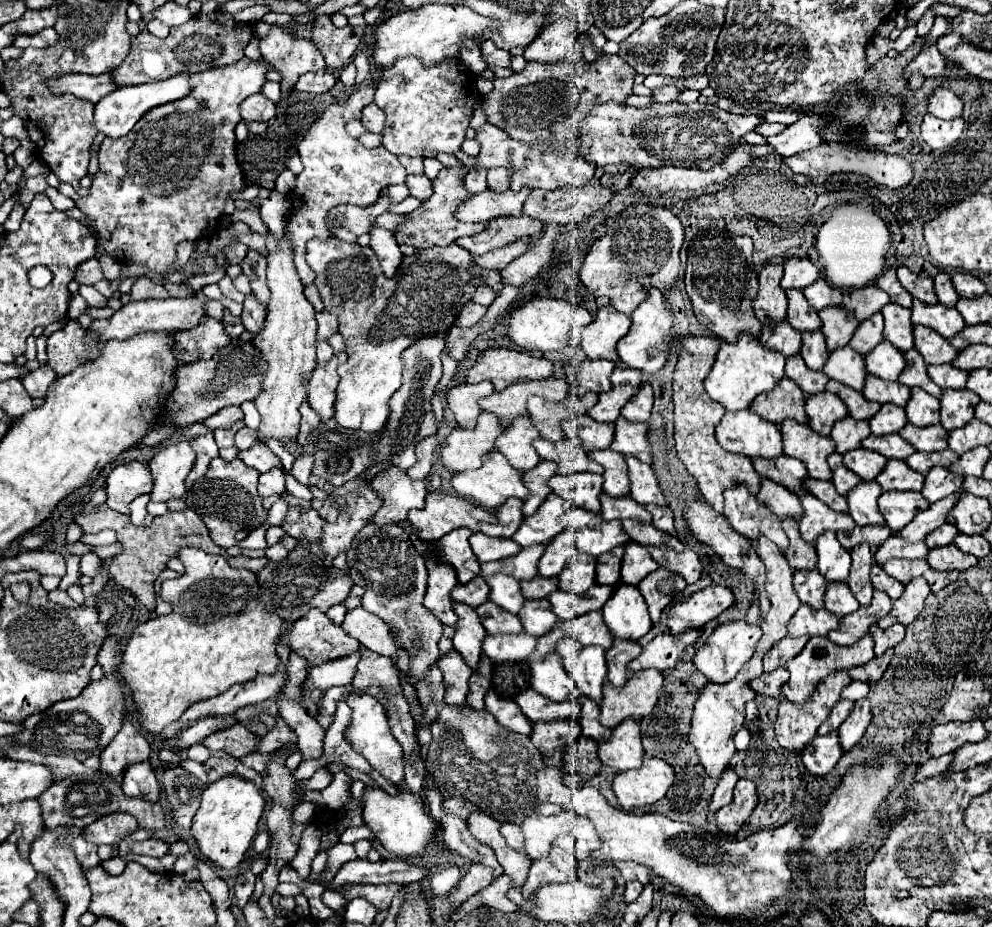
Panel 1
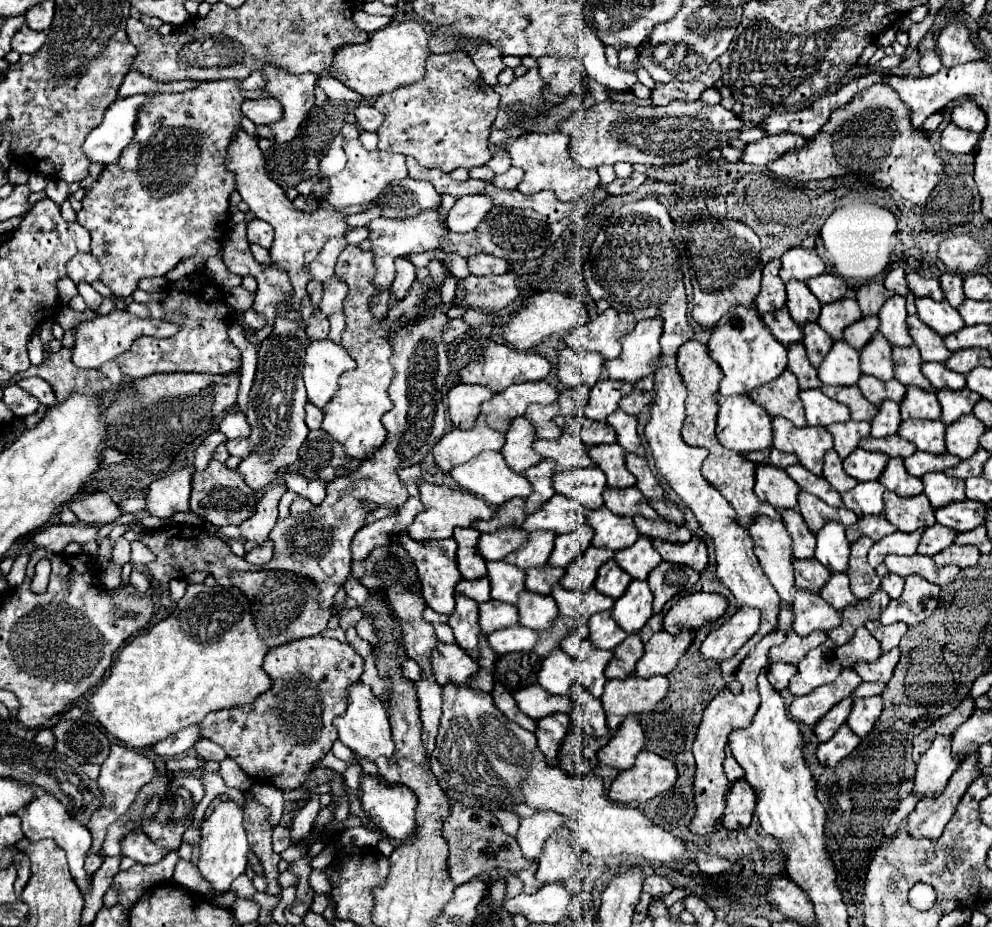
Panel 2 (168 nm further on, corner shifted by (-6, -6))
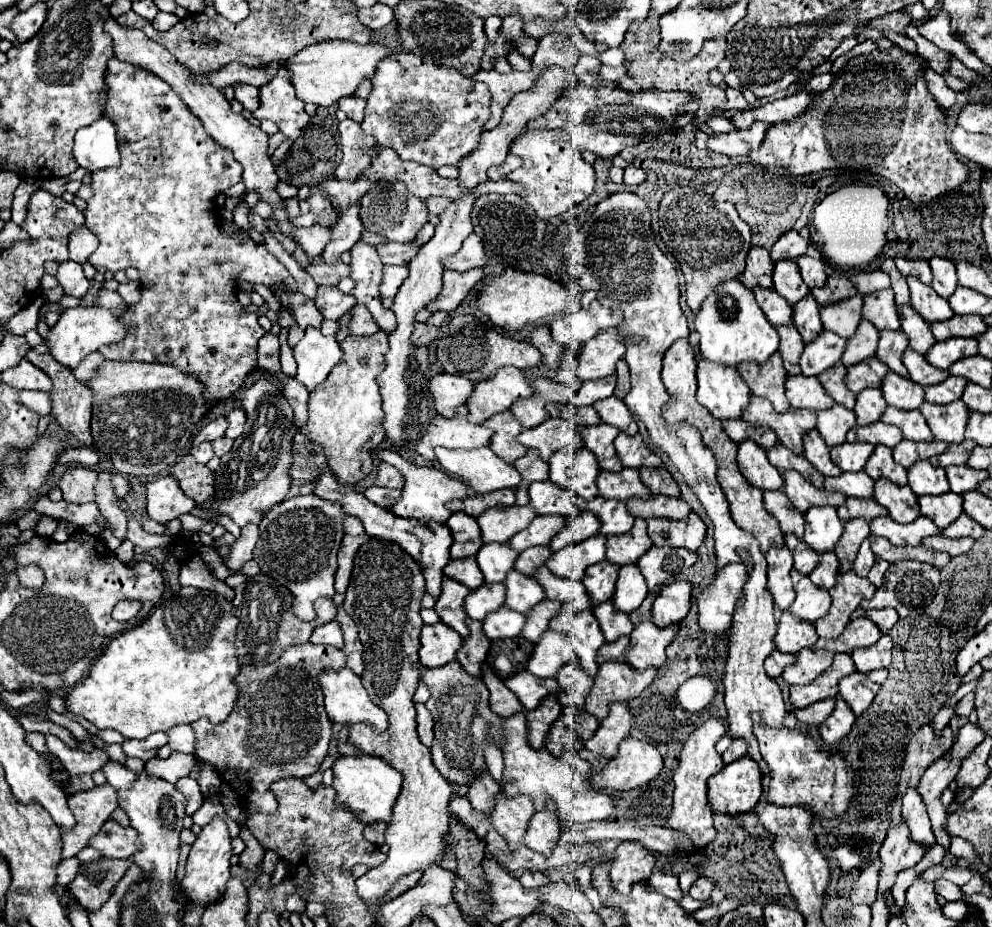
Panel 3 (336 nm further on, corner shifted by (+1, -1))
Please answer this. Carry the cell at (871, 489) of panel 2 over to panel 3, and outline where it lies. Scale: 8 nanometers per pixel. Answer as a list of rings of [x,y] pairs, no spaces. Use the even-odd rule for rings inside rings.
[[[865,471],[841,473],[839,477],[825,477],[827,491],[841,491],[849,497],[873,497],[873,479]]]

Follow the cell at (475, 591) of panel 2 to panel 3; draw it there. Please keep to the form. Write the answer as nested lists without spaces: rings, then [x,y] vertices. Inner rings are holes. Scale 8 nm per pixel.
[[[469,557],[469,559],[451,559],[447,565],[445,565],[445,575],[447,577],[455,577],[459,583],[475,589],[479,587],[481,583],[485,583],[483,579],[483,573],[475,561],[475,557]]]

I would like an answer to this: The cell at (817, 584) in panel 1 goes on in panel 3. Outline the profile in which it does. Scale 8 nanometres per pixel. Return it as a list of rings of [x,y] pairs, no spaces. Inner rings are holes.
[[[785,535],[785,547],[793,553],[795,559],[795,569],[801,571],[803,575],[809,575],[809,571],[813,571],[813,567],[817,567],[819,563],[819,555],[801,539],[797,539],[795,535]]]

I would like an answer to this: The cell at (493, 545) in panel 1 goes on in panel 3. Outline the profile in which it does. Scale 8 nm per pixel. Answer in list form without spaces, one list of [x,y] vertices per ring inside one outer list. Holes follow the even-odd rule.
[[[531,505],[525,507],[495,507],[477,517],[483,533],[483,543],[505,543],[537,517]]]

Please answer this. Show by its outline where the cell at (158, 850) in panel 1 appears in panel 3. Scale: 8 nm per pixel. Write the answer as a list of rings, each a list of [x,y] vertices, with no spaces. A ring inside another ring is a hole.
[[[109,819],[109,823],[105,823],[93,839],[89,839],[89,847],[109,859],[129,859],[137,849],[135,839],[137,833],[131,827],[121,827],[117,821]]]

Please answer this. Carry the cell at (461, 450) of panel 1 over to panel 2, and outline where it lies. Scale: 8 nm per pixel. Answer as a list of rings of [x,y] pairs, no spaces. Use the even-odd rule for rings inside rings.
[[[480,414],[472,430],[454,428],[450,434],[444,434],[434,446],[434,460],[438,468],[450,472],[454,466],[460,466],[486,450],[500,450],[504,446],[504,434],[492,430],[484,416]]]

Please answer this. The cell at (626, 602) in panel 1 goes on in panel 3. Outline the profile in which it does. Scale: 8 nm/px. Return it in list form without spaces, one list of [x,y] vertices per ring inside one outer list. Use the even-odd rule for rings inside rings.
[[[623,565],[619,569],[617,589],[613,595],[613,603],[619,611],[631,613],[635,611],[643,599],[647,597],[647,583],[637,565]]]

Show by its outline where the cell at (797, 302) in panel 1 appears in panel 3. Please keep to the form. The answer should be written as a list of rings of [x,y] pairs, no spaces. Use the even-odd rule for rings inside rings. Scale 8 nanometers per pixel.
[[[781,259],[775,263],[773,289],[781,297],[785,297],[791,305],[801,301],[801,297],[809,293],[809,287],[805,287],[805,281],[801,279],[797,271],[797,263],[793,259]]]

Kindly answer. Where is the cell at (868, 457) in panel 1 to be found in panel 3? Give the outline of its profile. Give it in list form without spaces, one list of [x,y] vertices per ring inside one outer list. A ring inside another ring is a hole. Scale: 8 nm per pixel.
[[[841,443],[831,449],[831,459],[841,471],[861,471],[873,449],[871,443]]]

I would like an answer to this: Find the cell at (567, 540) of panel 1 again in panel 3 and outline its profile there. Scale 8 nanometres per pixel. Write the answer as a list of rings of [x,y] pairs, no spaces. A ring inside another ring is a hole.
[[[583,511],[577,517],[567,521],[567,525],[551,539],[549,547],[551,547],[551,551],[561,551],[561,549],[565,549],[565,545],[583,541],[583,539],[599,533],[599,529],[601,529],[601,523],[599,523],[597,515]]]

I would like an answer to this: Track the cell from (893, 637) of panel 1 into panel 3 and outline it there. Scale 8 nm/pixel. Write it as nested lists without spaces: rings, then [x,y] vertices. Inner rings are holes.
[[[887,607],[887,609],[869,609],[869,611],[865,611],[865,615],[867,615],[869,619],[873,619],[883,633],[887,633],[887,631],[897,623],[897,619],[899,619],[897,611],[889,609],[889,607]]]

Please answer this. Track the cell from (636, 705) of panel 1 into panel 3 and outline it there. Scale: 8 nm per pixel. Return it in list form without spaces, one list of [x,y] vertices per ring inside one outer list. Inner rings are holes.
[[[609,661],[599,665],[595,683],[585,697],[585,711],[597,719],[603,719],[603,715],[609,713],[609,703],[637,697],[655,679],[655,675],[657,669],[653,667],[637,671],[623,661]]]

